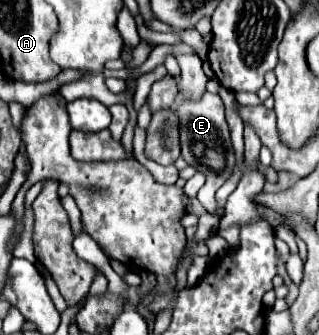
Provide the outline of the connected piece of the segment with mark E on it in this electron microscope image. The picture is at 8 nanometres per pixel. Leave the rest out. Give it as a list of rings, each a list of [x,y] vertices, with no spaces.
[[[205,93],[199,103],[181,103],[177,107],[177,117],[181,121],[179,133],[181,133],[181,157],[193,165],[197,171],[203,171],[207,181],[197,193],[197,199],[205,207],[205,211],[223,217],[225,211],[217,211],[217,199],[215,193],[217,189],[225,183],[225,179],[231,175],[235,167],[235,155],[231,151],[231,137],[229,137],[229,127],[225,121],[225,107],[219,95]]]

